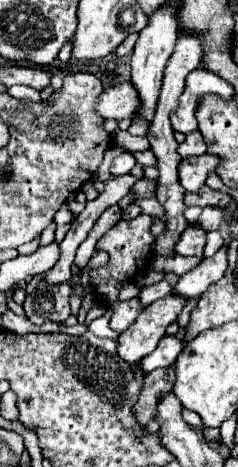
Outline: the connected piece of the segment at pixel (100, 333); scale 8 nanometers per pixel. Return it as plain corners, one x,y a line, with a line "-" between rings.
108,308
106,313
102,317
93,320
88,325
89,331
94,333
94,335
98,337
111,338
117,340
118,334
115,331
113,331
109,326
111,316
112,316
112,309

